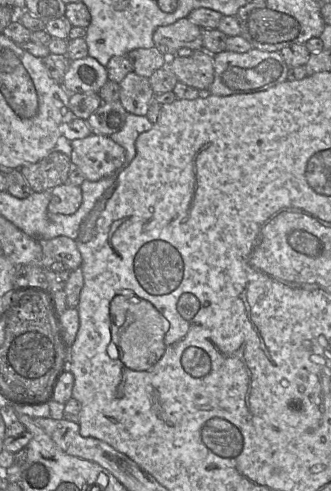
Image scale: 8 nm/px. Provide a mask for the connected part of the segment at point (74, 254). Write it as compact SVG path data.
M57 236L38 242L41 244L43 252L41 266L45 269L50 269L50 265L56 261L61 261L66 270L70 272L81 266L82 256L75 240L67 236Z

